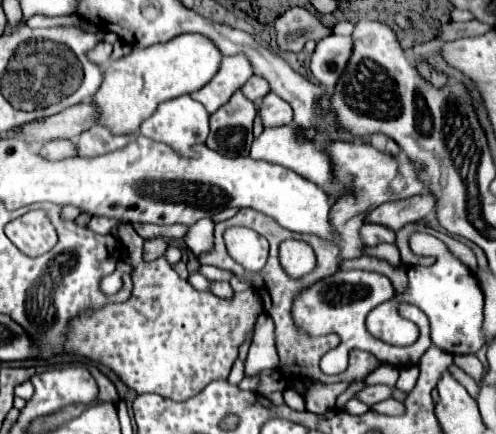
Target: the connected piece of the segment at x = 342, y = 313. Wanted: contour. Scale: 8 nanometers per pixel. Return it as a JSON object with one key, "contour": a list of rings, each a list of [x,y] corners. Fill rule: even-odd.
{"contour":[[[348,270],[348,272],[336,272],[328,278],[322,278],[318,282],[314,282],[312,286],[300,290],[292,302],[292,318],[294,318],[294,326],[300,332],[306,332],[310,336],[322,336],[322,334],[338,334],[342,344],[346,348],[358,348],[358,350],[366,350],[370,354],[376,356],[376,360],[380,360],[382,364],[390,364],[396,368],[404,368],[404,366],[416,366],[418,360],[422,358],[422,354],[430,348],[432,340],[428,334],[428,318],[420,308],[400,308],[400,316],[404,316],[406,320],[412,320],[418,330],[420,336],[412,346],[390,346],[378,338],[374,338],[368,330],[366,330],[366,316],[370,310],[374,310],[378,304],[388,302],[394,298],[394,286],[390,282],[390,278],[376,274],[376,272],[364,272],[364,270]]]}

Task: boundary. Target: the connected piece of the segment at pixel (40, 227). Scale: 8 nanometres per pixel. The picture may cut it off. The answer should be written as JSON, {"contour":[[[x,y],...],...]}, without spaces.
{"contour":[[[42,210],[28,212],[5,226],[12,244],[26,256],[40,256],[56,244],[56,230]]]}

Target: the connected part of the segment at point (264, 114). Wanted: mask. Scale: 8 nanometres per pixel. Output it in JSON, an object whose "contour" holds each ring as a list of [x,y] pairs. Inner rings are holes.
{"contour":[[[270,92],[264,100],[258,104],[258,116],[262,120],[262,126],[284,126],[292,124],[292,108],[288,102],[284,102],[280,96]]]}

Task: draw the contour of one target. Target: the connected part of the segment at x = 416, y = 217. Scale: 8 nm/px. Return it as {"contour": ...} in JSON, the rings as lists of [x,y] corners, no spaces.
{"contour":[[[418,194],[408,200],[394,200],[394,202],[384,202],[372,212],[366,214],[364,222],[372,224],[382,224],[392,230],[400,230],[408,222],[420,222],[426,220],[428,214],[434,210],[434,196],[430,194]]]}

